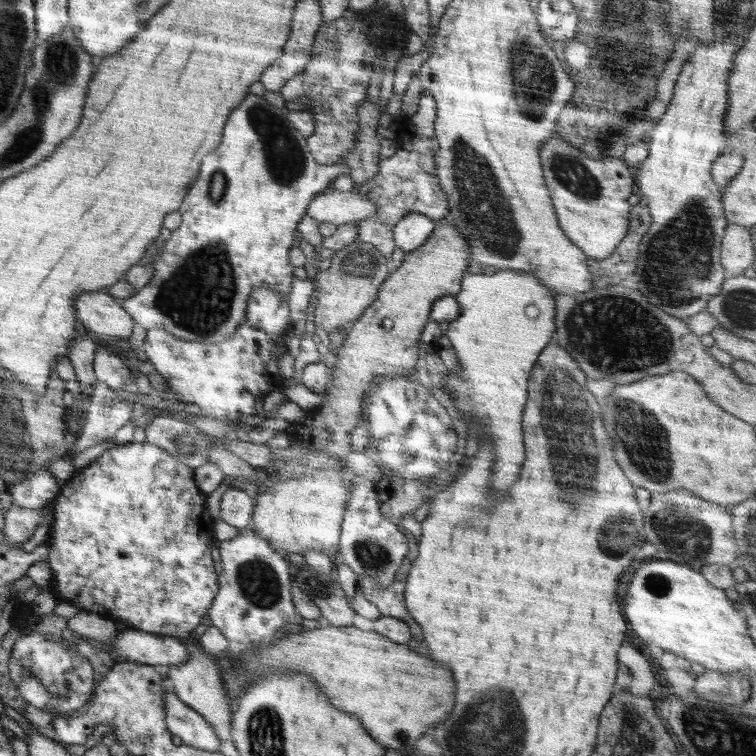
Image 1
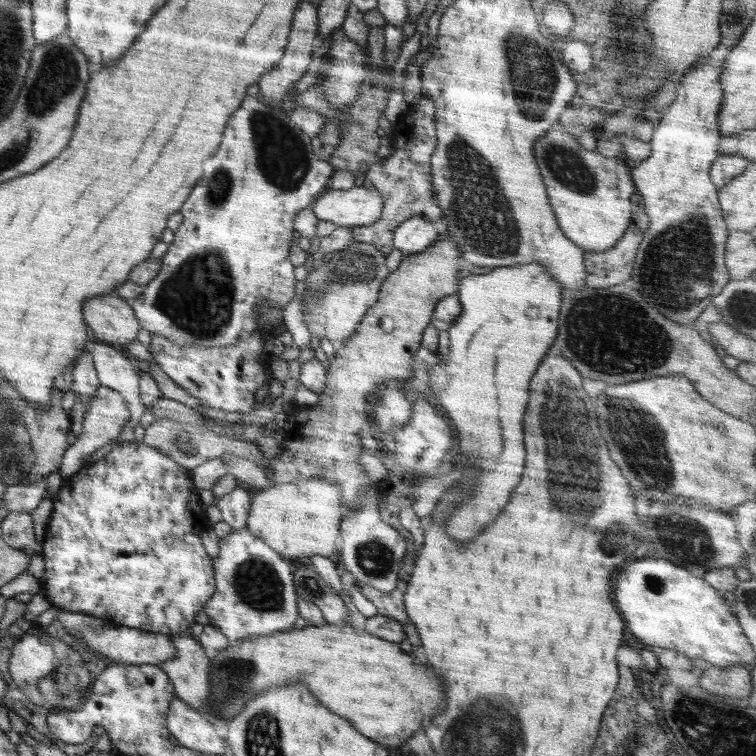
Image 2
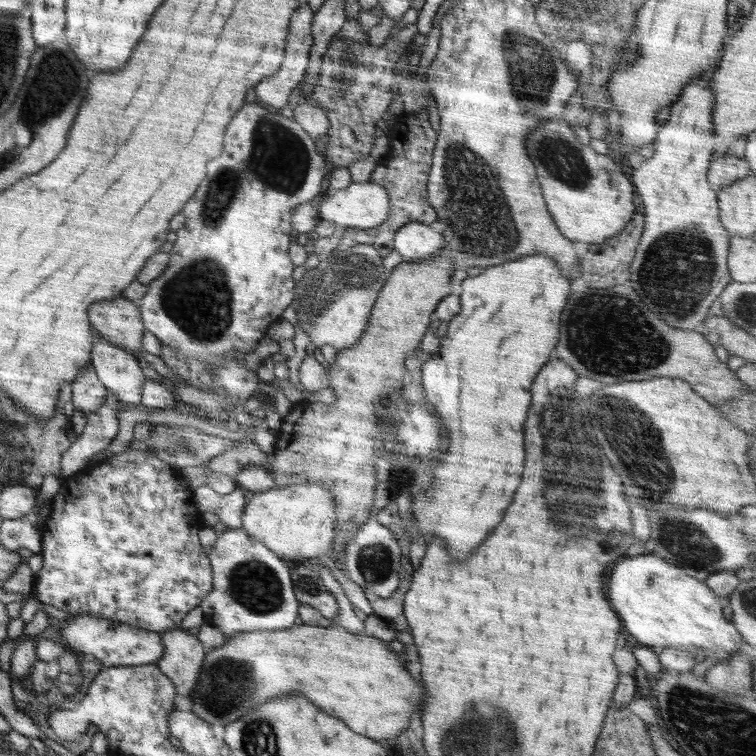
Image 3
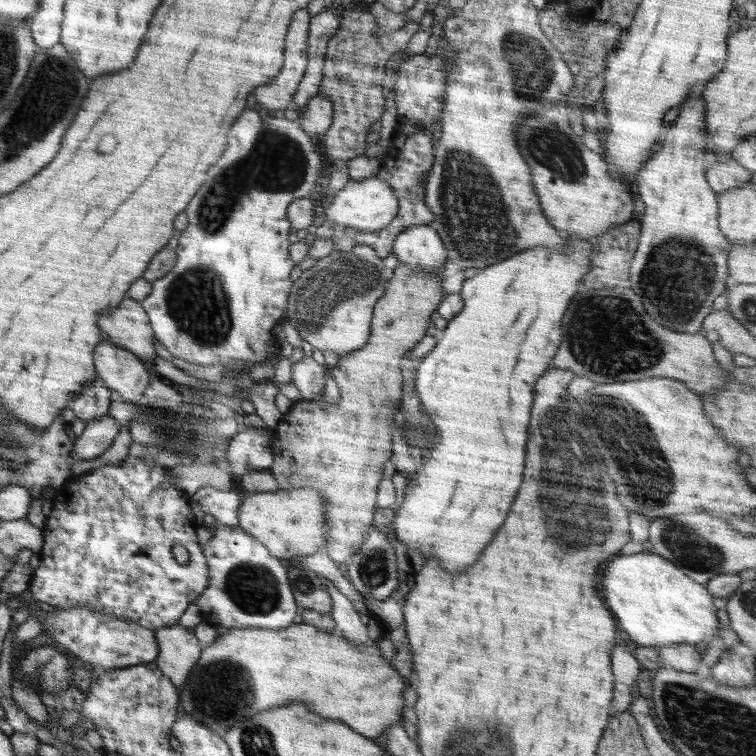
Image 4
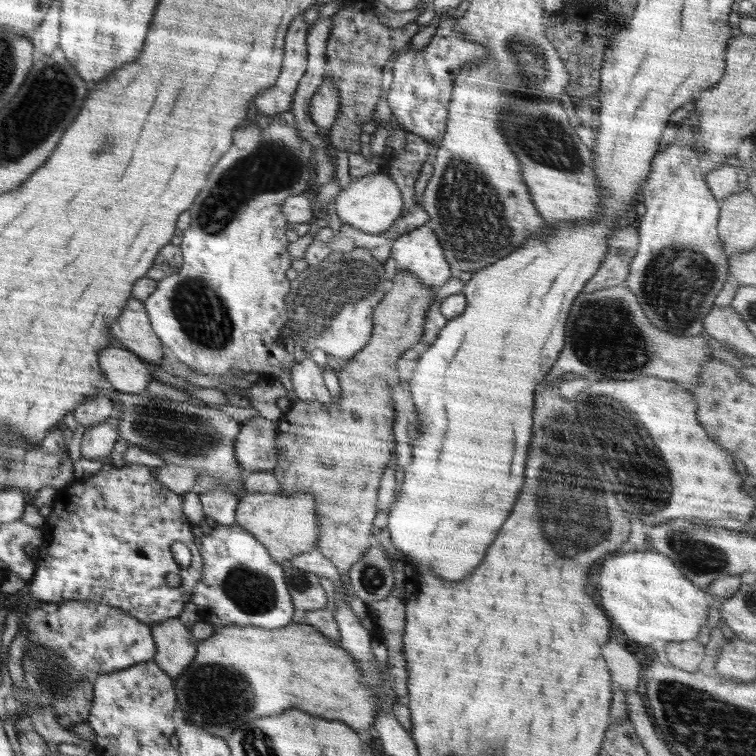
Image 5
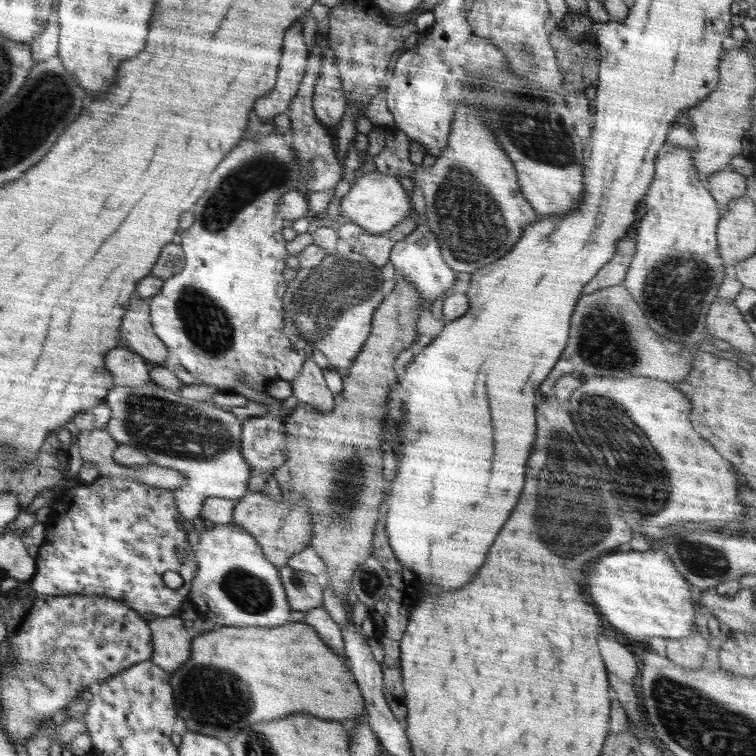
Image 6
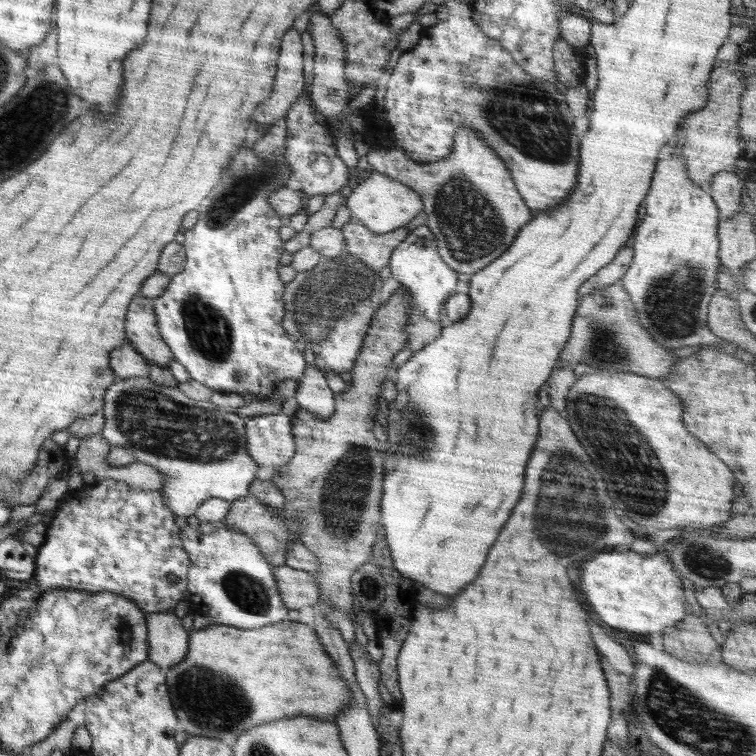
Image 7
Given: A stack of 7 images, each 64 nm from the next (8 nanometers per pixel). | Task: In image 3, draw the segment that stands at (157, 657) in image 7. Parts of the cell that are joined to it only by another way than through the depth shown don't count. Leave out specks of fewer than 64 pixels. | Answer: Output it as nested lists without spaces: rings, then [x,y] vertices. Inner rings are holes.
[[[183,628],[161,631],[164,655],[156,662],[159,669],[174,683],[176,692],[190,699],[198,683],[200,667],[206,652],[198,637]]]

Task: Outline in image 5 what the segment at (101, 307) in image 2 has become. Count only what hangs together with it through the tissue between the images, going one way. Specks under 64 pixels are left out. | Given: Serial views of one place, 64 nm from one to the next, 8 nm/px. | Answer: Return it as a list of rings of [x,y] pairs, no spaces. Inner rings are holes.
[[[130,297],[124,314],[110,326],[114,343],[132,351],[141,359],[160,365],[164,358],[162,341],[156,336],[144,303]]]

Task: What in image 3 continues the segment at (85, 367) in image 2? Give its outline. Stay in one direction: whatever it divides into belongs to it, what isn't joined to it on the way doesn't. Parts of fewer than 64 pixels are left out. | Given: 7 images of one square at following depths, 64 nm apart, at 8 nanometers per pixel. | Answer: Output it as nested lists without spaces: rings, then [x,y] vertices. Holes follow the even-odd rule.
[[[88,364],[80,374],[76,374],[76,380],[71,386],[71,402],[75,410],[82,412],[84,416],[96,412],[108,396],[107,388],[98,380],[92,364]]]

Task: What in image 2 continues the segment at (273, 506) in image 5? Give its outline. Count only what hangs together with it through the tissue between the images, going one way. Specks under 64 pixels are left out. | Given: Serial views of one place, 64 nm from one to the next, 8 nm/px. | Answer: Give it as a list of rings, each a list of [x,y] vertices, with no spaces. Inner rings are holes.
[[[330,479],[272,484],[251,498],[246,529],[264,540],[285,559],[308,559],[310,556],[336,558],[341,525],[341,492]]]

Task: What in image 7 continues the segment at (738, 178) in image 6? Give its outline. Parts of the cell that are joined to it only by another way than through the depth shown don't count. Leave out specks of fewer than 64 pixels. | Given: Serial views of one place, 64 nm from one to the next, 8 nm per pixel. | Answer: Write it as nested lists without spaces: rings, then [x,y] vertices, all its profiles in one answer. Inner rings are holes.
[[[734,172],[714,174],[707,189],[718,208],[719,220],[732,218],[740,210],[744,179]]]

